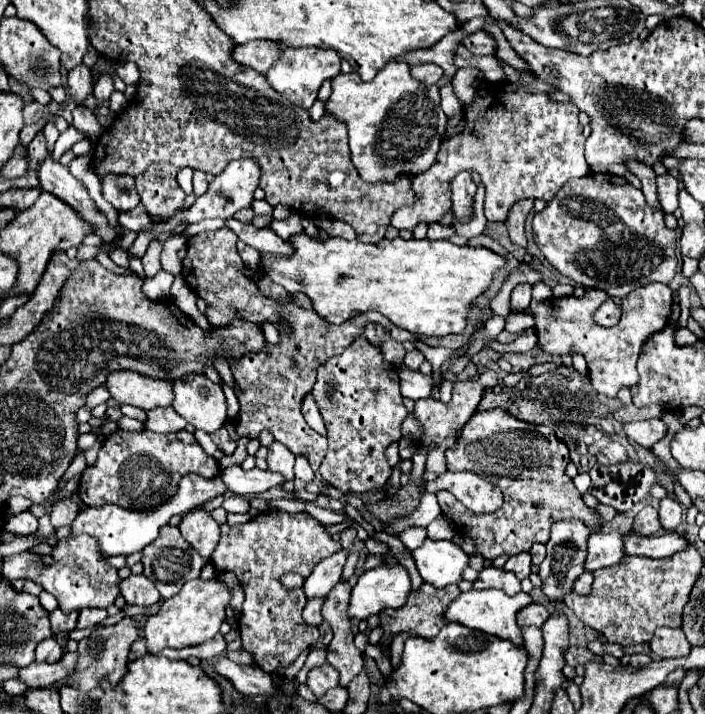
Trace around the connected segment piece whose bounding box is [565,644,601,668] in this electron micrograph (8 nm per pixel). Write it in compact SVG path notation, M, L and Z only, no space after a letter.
M569 646L569 650L565 652L565 662L569 664L569 666L579 666L579 664L587 664L591 658L597 658L597 660L601 660L601 656L595 656L595 654L591 654L585 646Z

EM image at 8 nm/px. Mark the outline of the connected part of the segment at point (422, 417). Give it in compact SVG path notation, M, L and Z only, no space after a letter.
M489 370L485 372L483 376L479 376L477 380L469 380L469 382L455 382L453 386L453 398L449 404L443 404L441 400L433 400L433 398L423 398L423 400L417 400L415 402L415 418L423 424L425 428L425 436L423 438L433 438L435 440L435 446L447 438L449 434L455 434L459 436L463 424L471 418L471 414L477 410L479 402L481 402L481 396L483 396L483 390L485 388L493 388L499 384L499 378L497 378L497 372Z

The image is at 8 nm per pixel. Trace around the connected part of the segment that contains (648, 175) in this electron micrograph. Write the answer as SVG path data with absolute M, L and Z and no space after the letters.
M629 162L627 166L631 170L631 174L635 174L641 180L641 190L647 198L647 202L655 208L659 208L659 200L657 200L657 186L655 186L655 172L651 170L651 166L645 166L643 162Z

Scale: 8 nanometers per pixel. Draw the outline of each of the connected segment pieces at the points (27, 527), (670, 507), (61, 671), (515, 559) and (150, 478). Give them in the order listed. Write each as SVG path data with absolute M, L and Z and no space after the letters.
M21 512L15 516L9 516L5 522L5 532L13 534L13 536L29 536L37 530L39 522L31 512Z
M663 498L659 506L659 522L665 530L675 530L681 522L681 504L675 498Z
M65 652L63 658L55 664L39 664L33 662L19 672L19 680L23 680L29 688L47 688L65 680L77 666L77 652Z
M521 552L521 554L509 556L509 560L505 562L503 568L509 570L509 572L513 572L519 580L529 578L529 574L531 574L531 558L529 558L529 552Z
M115 430L103 440L97 462L81 474L77 494L87 506L117 504L131 510L145 510L171 498L183 476L201 474L203 478L213 478L217 472L217 460L207 456L187 430L173 434Z

